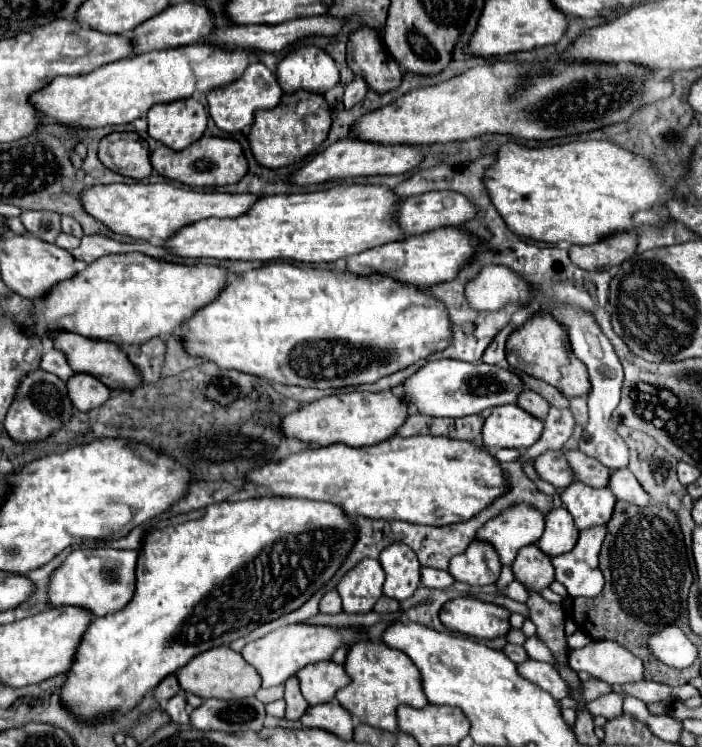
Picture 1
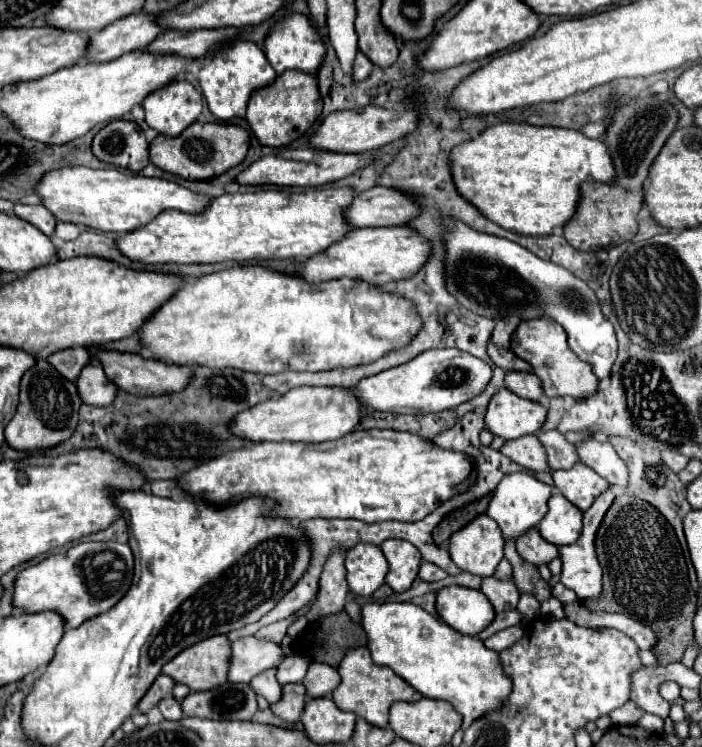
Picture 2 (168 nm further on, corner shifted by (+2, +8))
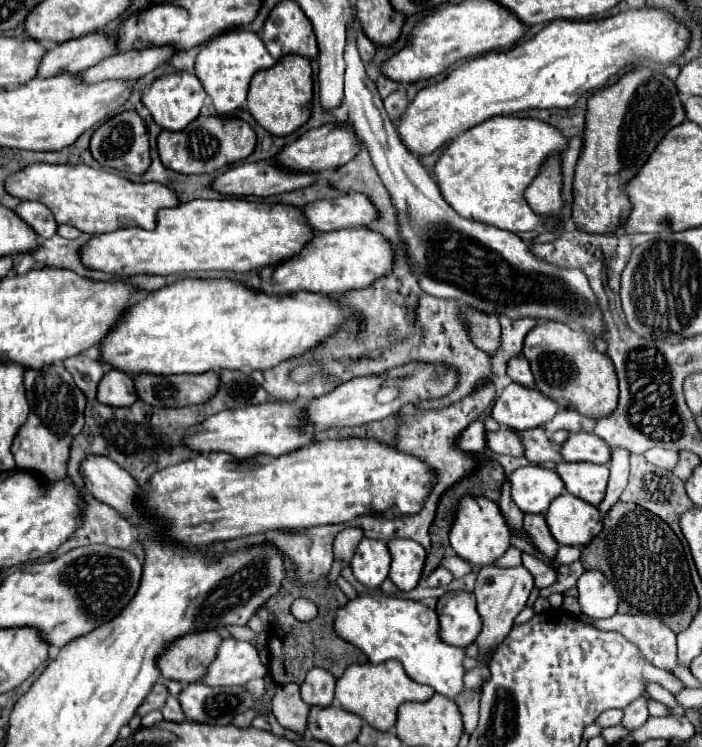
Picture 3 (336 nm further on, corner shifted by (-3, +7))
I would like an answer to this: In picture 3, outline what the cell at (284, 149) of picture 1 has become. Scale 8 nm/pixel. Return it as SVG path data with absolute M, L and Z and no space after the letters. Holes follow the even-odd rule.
M301 55L281 57L273 65L273 69L261 69L257 77L253 77L249 85L247 109L255 117L255 121L265 127L273 135L289 135L299 129L311 115L309 101L313 99L313 79L311 79L311 65Z

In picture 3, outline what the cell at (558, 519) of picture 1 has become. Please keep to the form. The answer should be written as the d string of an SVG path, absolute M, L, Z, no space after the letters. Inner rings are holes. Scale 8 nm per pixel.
M559 495L545 513L551 535L559 545L587 545L601 533L601 511L573 495Z

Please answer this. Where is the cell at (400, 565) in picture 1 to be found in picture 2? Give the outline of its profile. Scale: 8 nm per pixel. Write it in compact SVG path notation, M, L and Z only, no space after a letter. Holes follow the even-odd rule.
M384 540L380 548L390 564L386 584L394 592L408 590L418 575L420 552L406 540Z

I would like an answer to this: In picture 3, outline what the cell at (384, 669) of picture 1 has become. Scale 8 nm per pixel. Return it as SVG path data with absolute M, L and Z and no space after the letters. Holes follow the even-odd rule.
M385 661L379 665L365 663L365 665L349 665L341 679L337 679L335 699L337 703L349 711L363 717L373 729L391 731L397 717L397 707L405 701L427 701L435 695L435 691L429 685L415 683L403 669L399 661Z

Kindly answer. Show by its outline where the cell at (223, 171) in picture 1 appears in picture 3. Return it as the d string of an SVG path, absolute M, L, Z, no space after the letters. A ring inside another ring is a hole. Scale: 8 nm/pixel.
M199 115L195 121L191 121L181 133L169 133L161 131L157 137L159 155L167 169L173 169L177 173L209 173L215 175L223 167L233 165L245 157L249 157L255 149L255 131L249 123L245 123L239 117L221 117L221 115Z

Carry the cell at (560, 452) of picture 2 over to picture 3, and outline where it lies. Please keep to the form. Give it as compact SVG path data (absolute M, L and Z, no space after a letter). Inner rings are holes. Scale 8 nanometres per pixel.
M541 427L539 429L525 429L517 435L523 441L525 457L531 463L541 465L541 463L559 463L561 461L561 453L553 447L553 443L549 441L547 433Z

